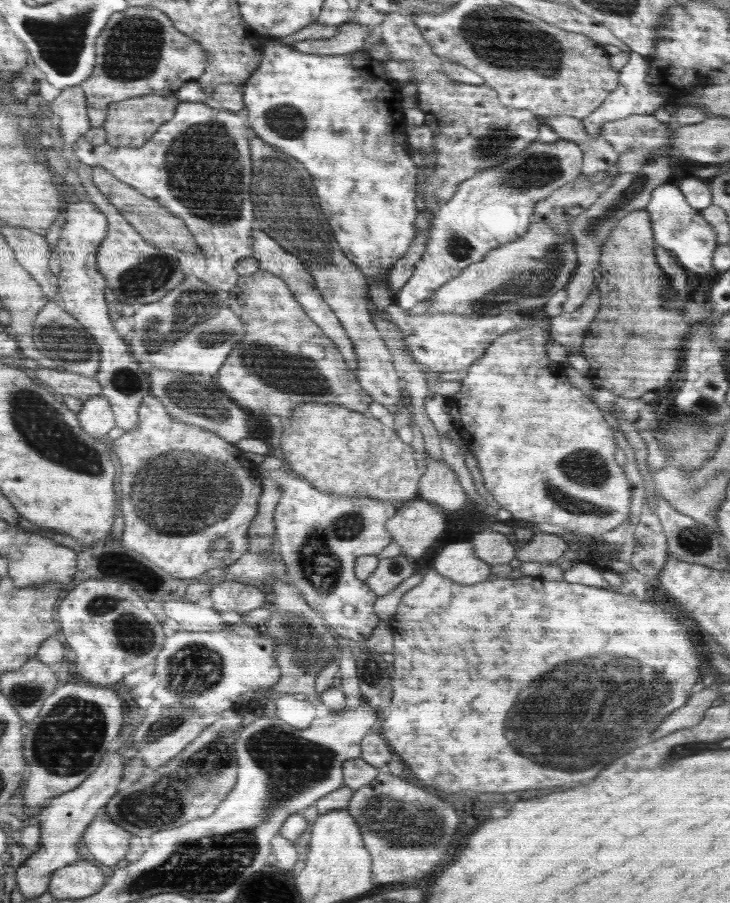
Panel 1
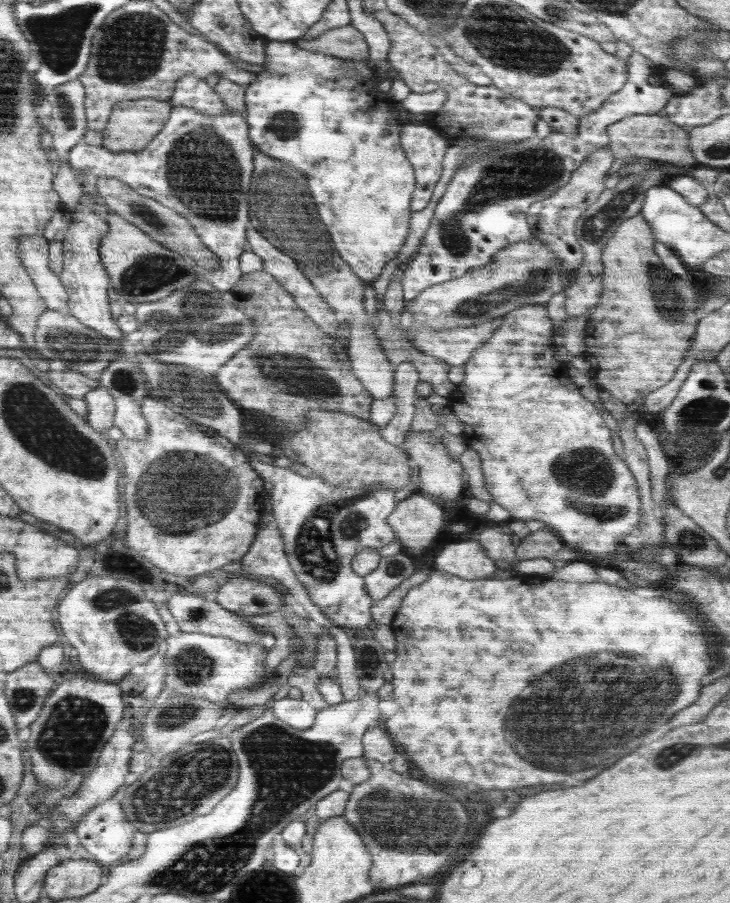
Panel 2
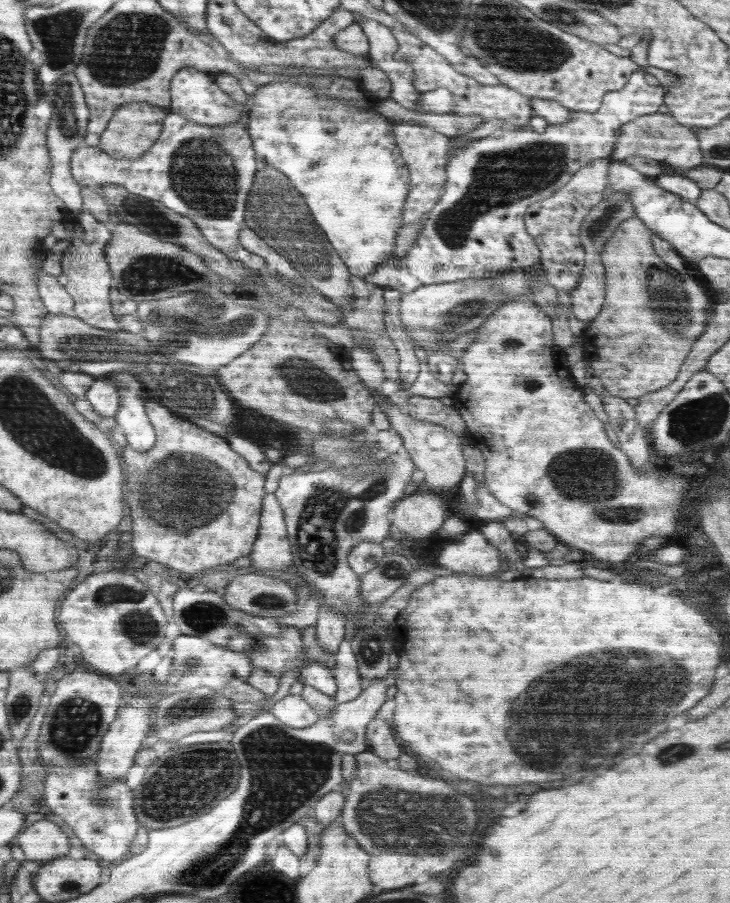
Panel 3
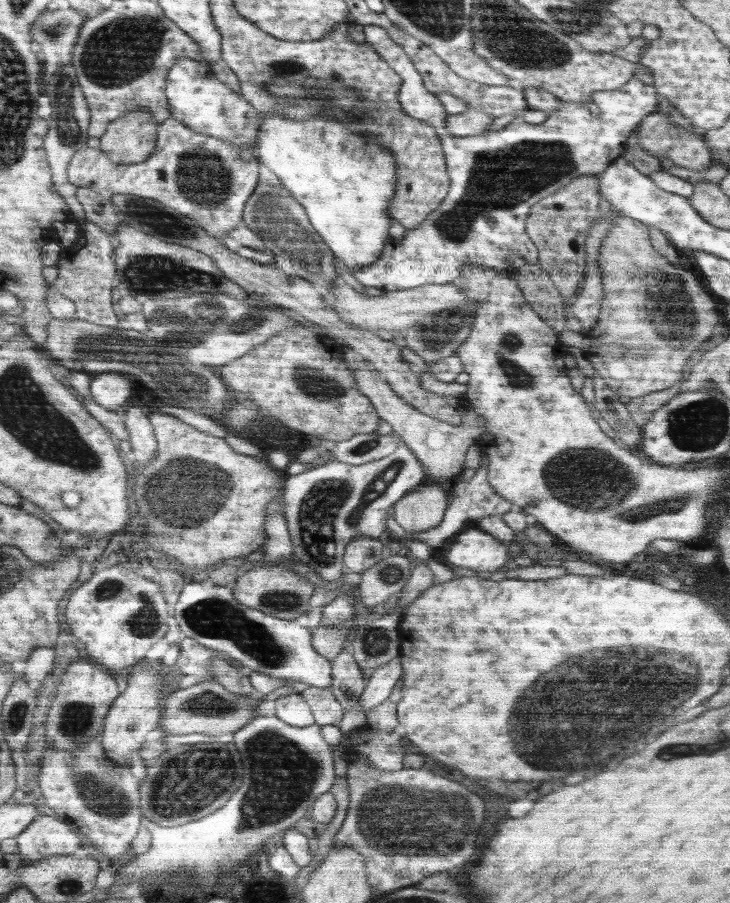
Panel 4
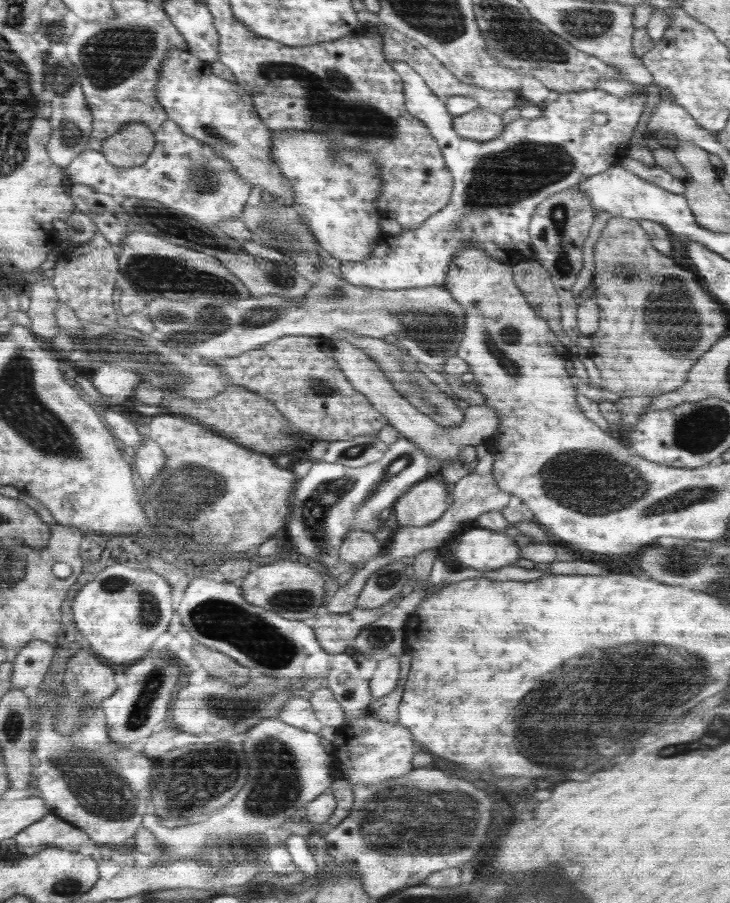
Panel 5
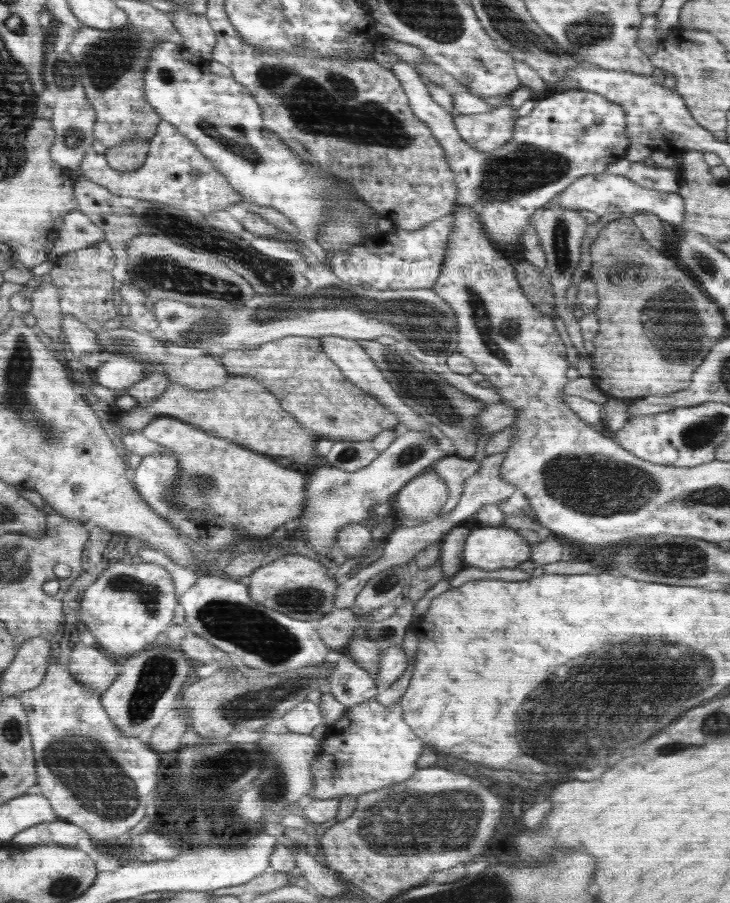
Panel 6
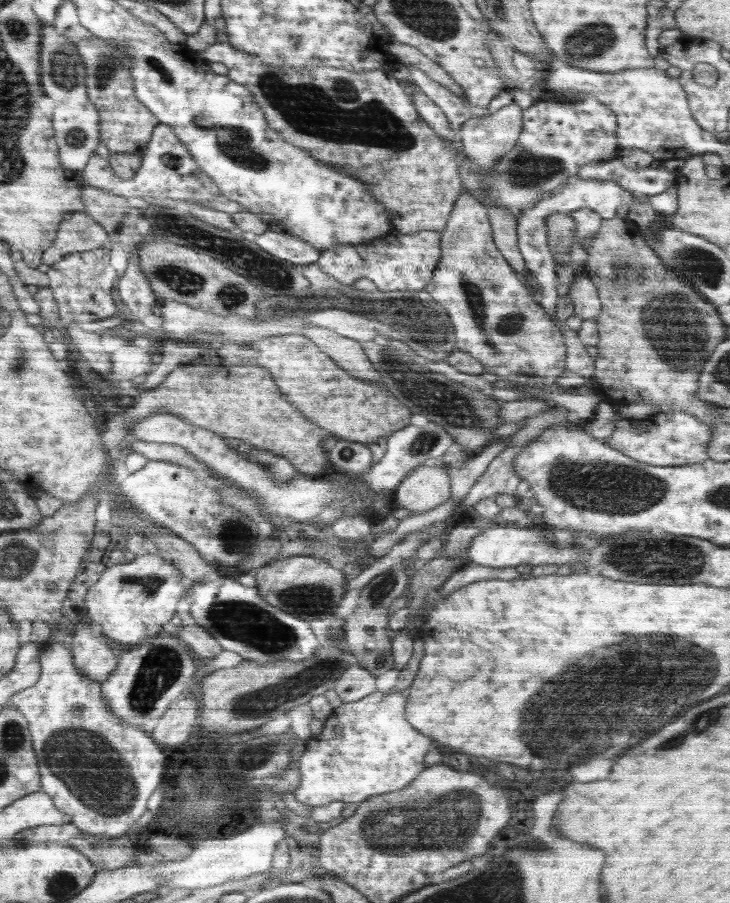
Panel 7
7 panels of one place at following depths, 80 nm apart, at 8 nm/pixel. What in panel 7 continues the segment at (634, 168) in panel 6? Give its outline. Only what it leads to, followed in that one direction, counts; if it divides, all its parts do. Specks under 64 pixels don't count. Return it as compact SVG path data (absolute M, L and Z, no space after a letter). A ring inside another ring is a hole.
M619 158L600 164L588 163L576 176L584 180L600 180L600 182L610 180L622 186L624 190L640 196L662 194L676 184L675 175L668 172L664 166L654 164L645 169L631 169L622 164Z

